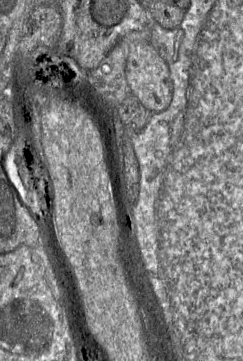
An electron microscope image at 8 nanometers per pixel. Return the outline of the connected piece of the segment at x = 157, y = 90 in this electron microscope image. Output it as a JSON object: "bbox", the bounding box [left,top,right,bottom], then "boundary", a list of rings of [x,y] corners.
{"bbox":[125,42,173,113],"boundary":[[[150,42],[130,45],[125,78],[130,93],[152,113],[161,112],[170,105],[173,84],[169,66]]]}

